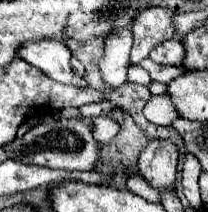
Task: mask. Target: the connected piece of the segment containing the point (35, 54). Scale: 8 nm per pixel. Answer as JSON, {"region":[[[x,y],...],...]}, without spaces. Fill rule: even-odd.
{"region":[[[52,40],[28,42],[28,46],[20,50],[20,58],[40,68],[44,74],[48,74],[56,82],[72,84],[72,86],[86,86],[86,80],[72,72],[68,64],[72,54],[62,42],[52,42]]]}

